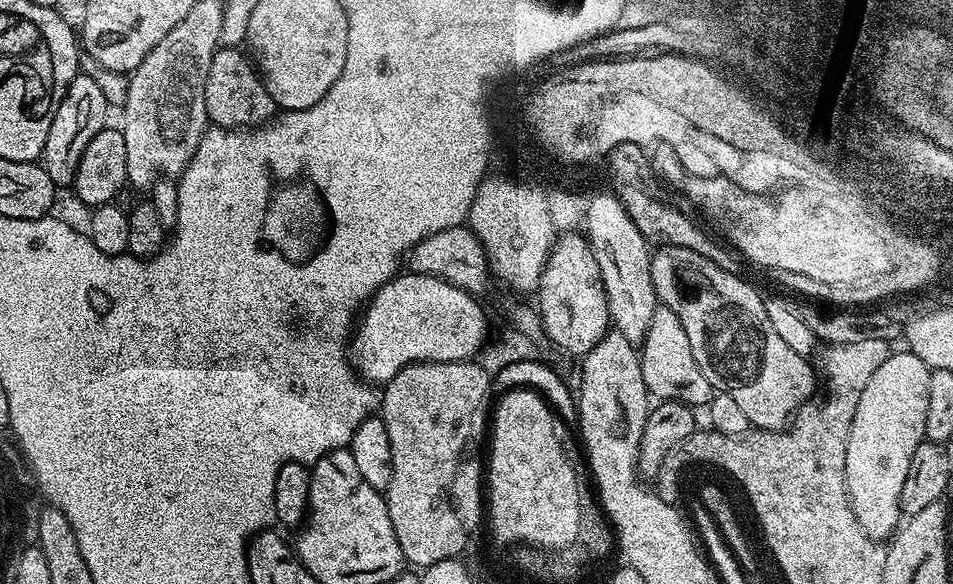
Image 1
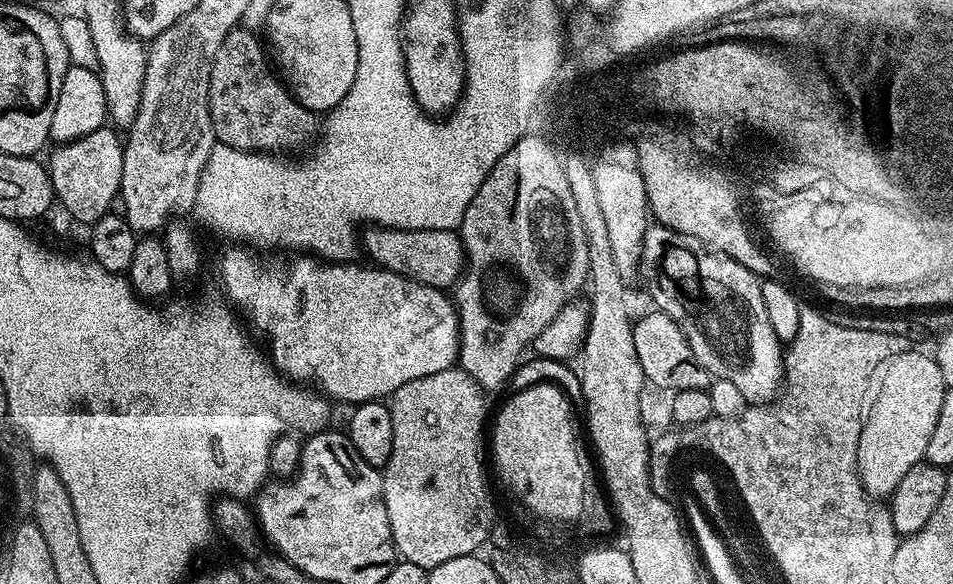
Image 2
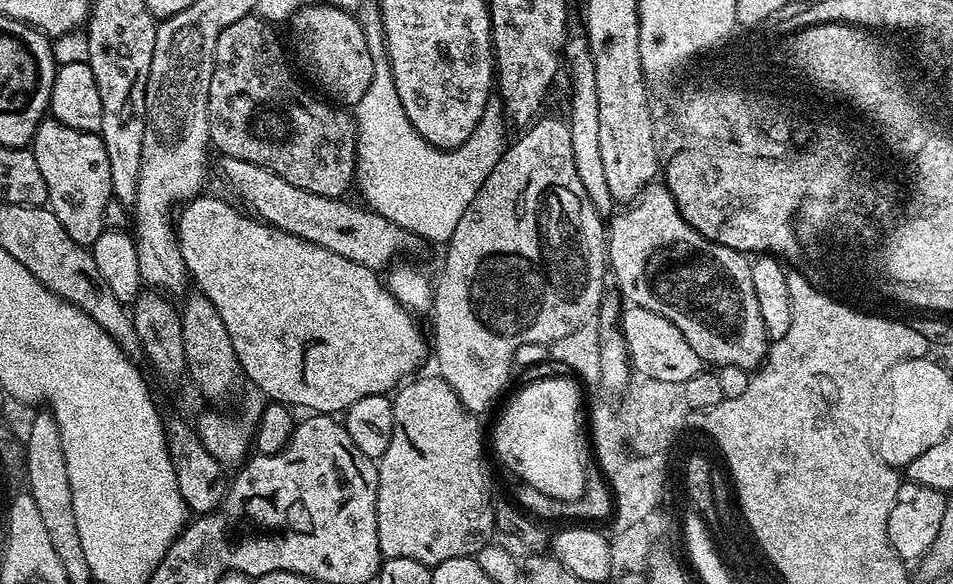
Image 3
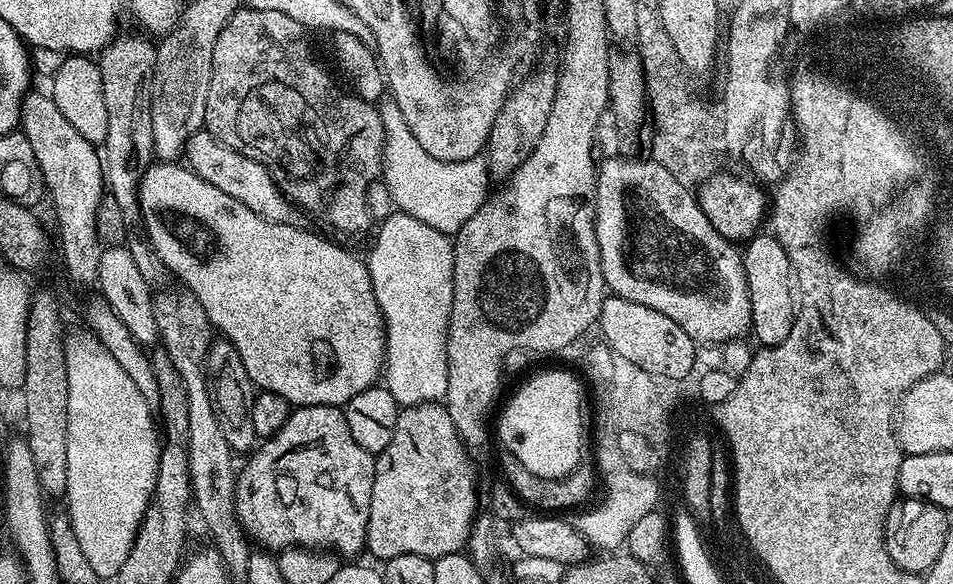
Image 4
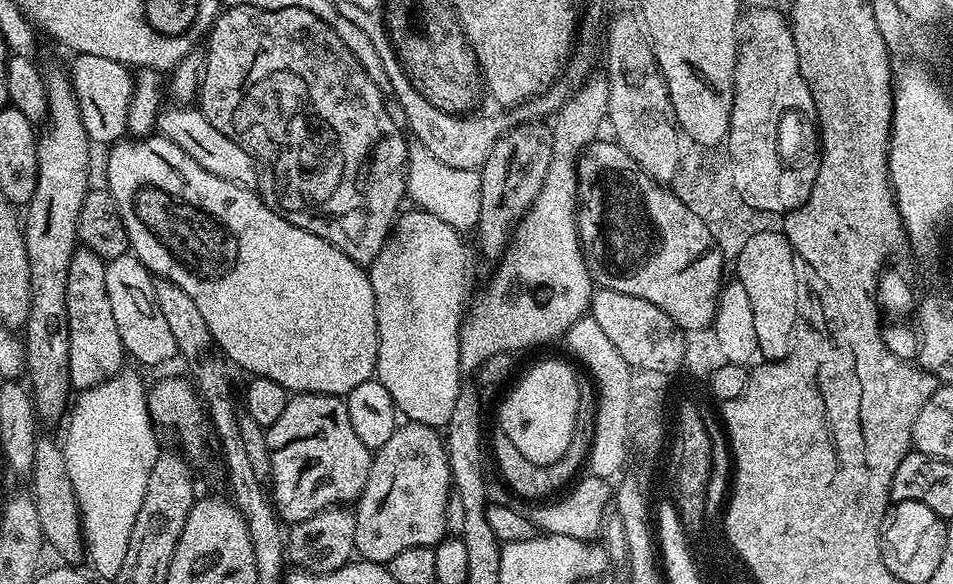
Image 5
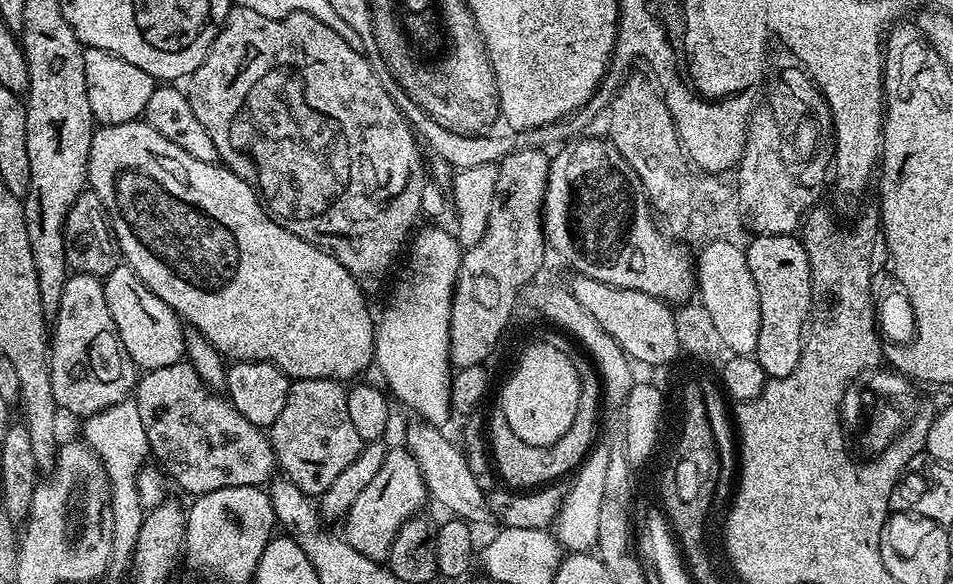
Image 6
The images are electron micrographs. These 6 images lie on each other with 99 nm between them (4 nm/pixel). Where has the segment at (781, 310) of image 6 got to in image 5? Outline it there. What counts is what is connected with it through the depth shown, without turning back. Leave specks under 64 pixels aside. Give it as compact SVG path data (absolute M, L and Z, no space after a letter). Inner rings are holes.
M783 231L756 234L747 239L746 246L734 257L734 263L735 279L745 287L750 297L750 310L754 310L754 335L758 338L759 355L768 362L786 358L792 351L796 321L802 311L802 284L796 281L798 259L790 242Z

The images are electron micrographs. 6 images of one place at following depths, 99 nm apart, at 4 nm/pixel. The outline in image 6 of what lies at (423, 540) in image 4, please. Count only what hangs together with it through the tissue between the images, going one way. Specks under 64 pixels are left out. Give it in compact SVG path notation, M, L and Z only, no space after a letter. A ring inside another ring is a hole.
M407 447L392 448L384 461L382 470L374 474L370 486L354 498L354 506L350 506L348 515L343 521L342 535L358 554L366 554L366 558L377 562L387 561L388 551L394 538L402 526L421 511L424 503L429 503L428 487L422 478L422 470Z

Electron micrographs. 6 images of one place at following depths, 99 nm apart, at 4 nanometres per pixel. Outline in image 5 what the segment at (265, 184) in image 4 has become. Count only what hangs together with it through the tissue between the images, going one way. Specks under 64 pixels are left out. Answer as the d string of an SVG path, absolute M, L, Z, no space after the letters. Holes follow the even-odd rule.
M164 106L159 109L155 125L159 135L174 142L174 146L178 146L186 154L190 154L190 158L194 158L194 162L198 162L202 170L210 170L210 174L218 178L226 178L226 182L241 184L244 188L252 188L257 183L258 165L256 161L250 154L246 154L246 150L242 150L242 146L238 146L238 142L226 138L222 130L214 130L214 126L210 126L208 119L200 113L199 107L171 107Z

